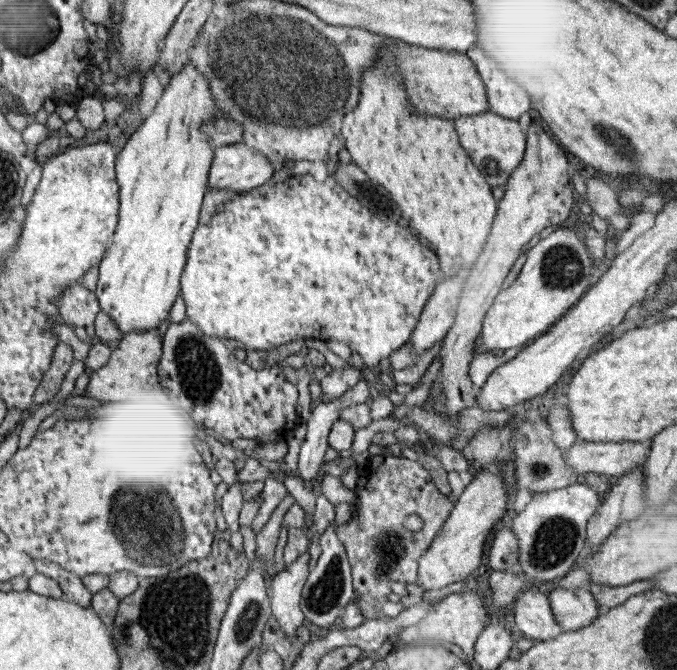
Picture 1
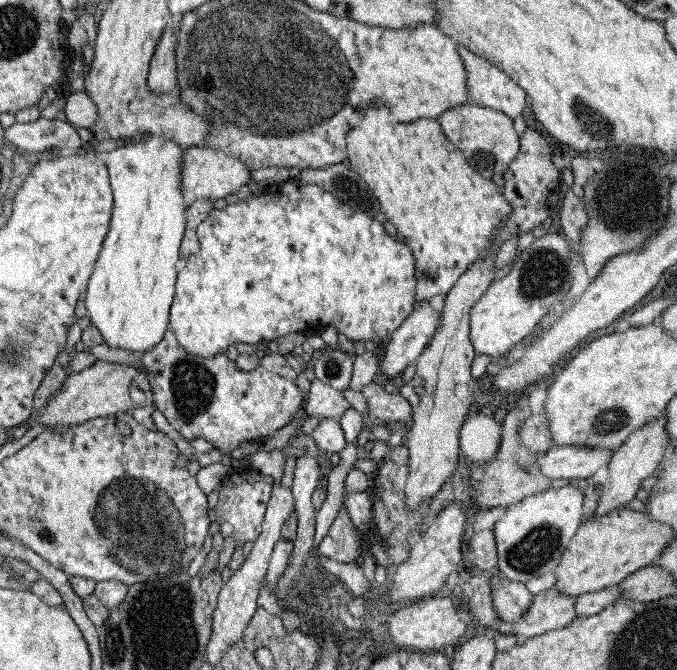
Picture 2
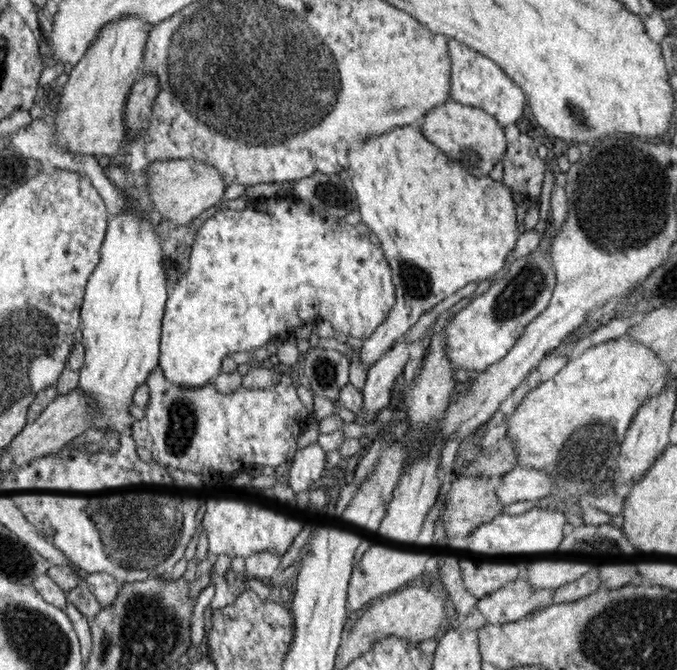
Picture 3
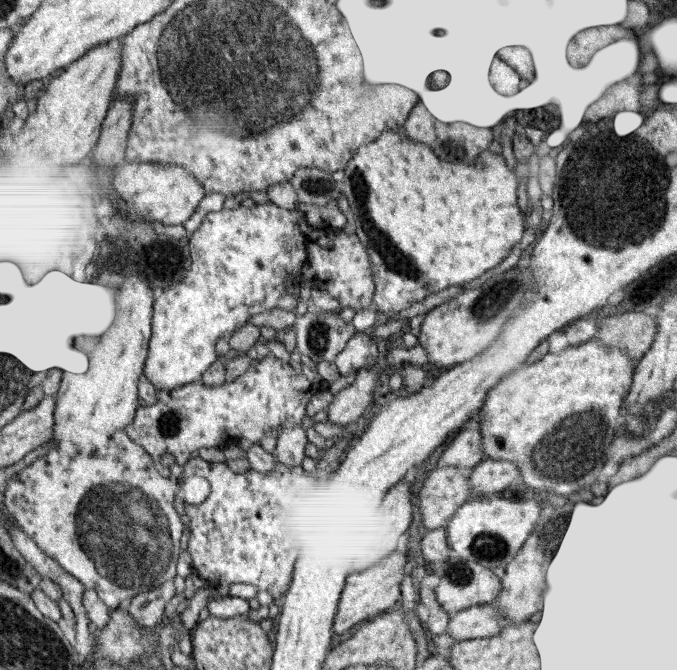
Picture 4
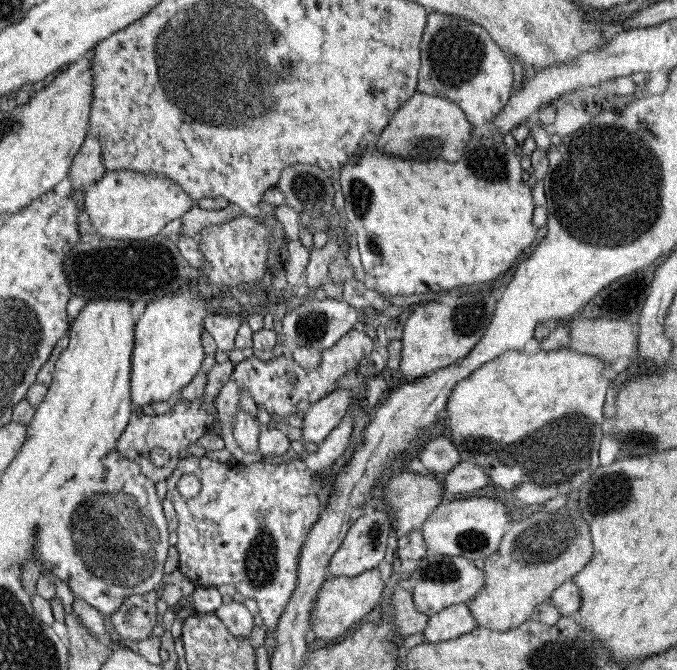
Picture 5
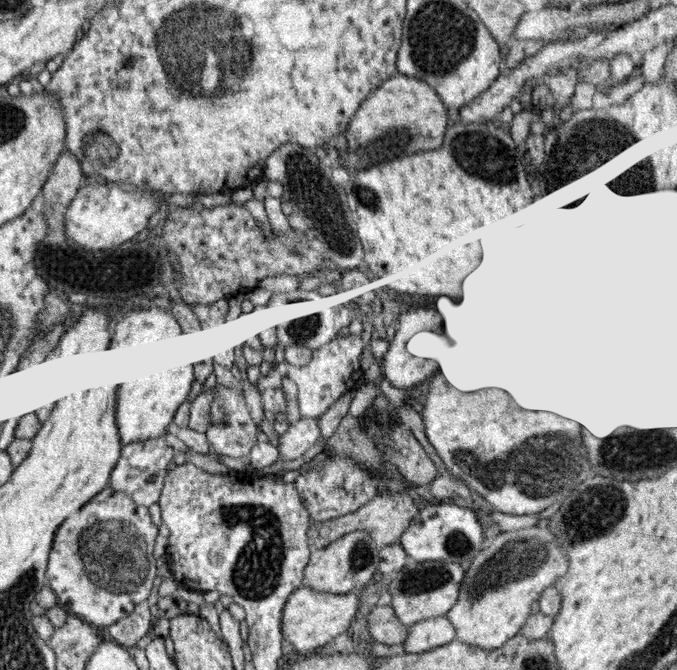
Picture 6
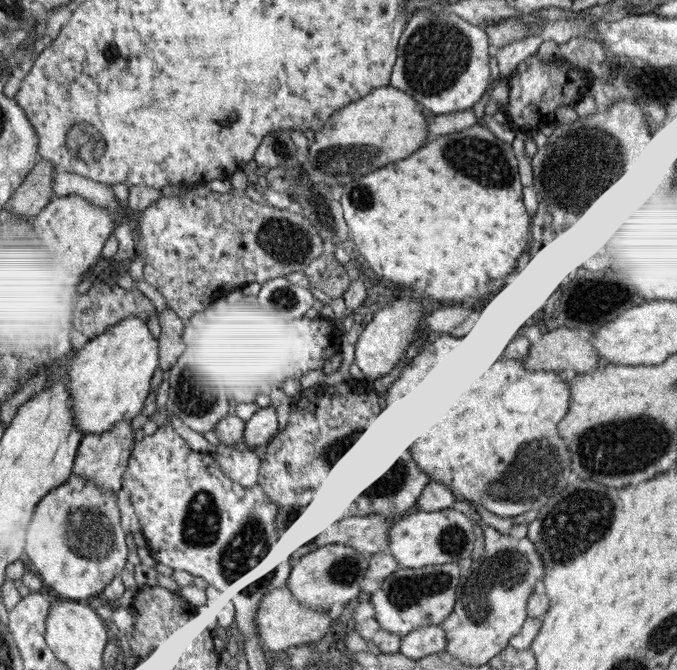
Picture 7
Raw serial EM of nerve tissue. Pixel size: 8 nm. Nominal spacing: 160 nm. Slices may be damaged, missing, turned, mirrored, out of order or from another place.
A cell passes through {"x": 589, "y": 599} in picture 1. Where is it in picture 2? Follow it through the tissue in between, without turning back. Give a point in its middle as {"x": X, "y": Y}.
{"x": 551, "y": 610}

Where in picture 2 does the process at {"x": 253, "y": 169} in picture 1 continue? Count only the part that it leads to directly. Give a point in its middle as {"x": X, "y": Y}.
{"x": 209, "y": 173}

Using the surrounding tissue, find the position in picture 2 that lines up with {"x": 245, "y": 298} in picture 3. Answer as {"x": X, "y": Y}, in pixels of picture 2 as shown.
{"x": 246, "y": 289}

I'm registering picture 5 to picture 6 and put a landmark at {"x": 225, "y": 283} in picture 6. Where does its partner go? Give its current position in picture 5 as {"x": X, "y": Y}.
{"x": 228, "y": 290}

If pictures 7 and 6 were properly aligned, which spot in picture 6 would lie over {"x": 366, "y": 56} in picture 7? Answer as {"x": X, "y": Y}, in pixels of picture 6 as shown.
{"x": 362, "y": 40}

